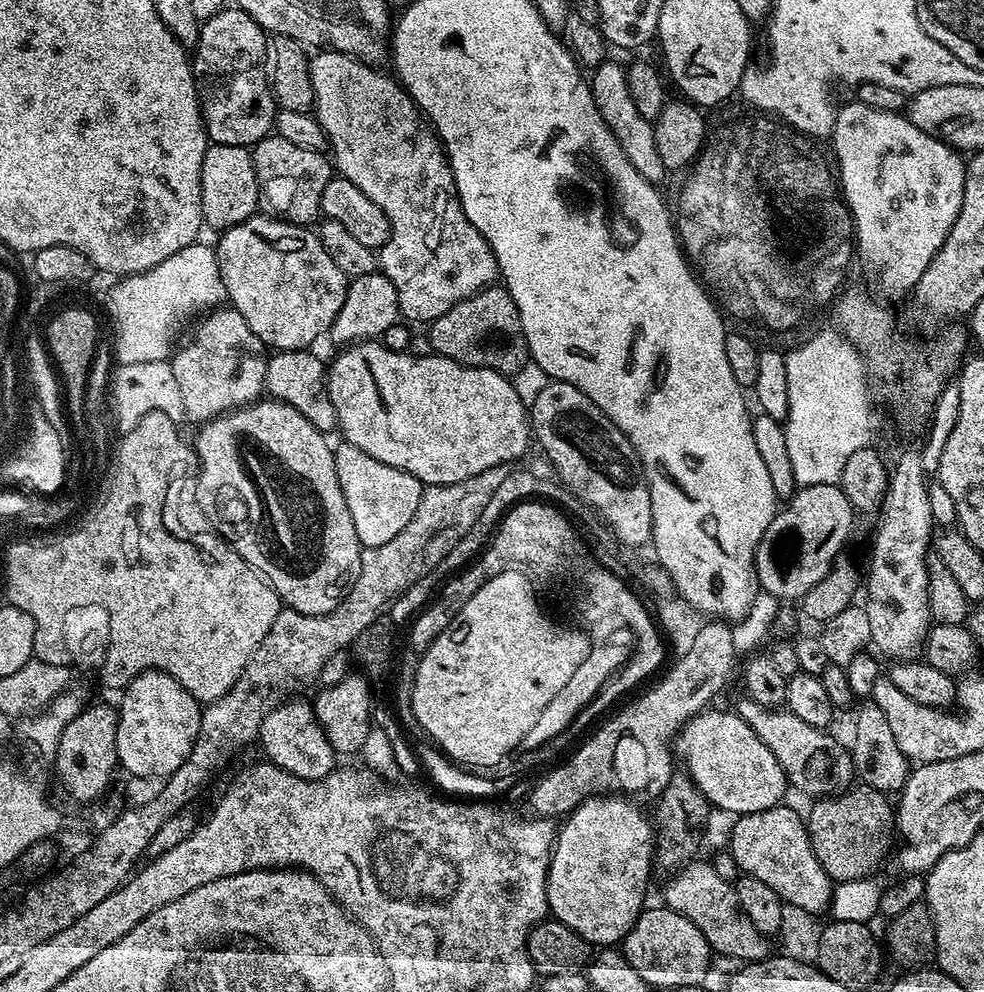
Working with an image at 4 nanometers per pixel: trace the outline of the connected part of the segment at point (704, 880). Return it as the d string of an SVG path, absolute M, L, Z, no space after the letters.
M701 862L687 863L683 869L671 877L664 888L663 903L675 912L681 912L690 922L694 922L708 939L717 953L733 956L736 962L762 960L769 955L769 937L754 926L742 906L735 887L716 868Z

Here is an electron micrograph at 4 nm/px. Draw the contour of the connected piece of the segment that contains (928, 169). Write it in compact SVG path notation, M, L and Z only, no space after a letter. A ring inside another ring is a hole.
M859 102L851 103L837 111L836 118L832 121L830 143L832 152L836 155L834 168L838 173L838 187L844 203L852 213L858 260L864 263L865 270L872 275L881 297L911 293L922 278L926 266L930 266L938 250L942 250L958 218L958 210L962 210L966 160L957 149L951 148L939 136L918 130L918 126L914 126L907 115L874 110L874 106Z

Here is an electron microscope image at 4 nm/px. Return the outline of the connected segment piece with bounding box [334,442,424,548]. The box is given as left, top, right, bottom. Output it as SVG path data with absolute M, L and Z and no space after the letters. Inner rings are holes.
M337 443L334 451L338 480L346 504L350 506L350 516L354 518L354 528L358 530L361 545L369 548L390 542L390 538L399 534L406 522L414 518L414 510L418 510L418 502L424 493L420 480L394 466L386 466L386 462L380 462L353 444Z

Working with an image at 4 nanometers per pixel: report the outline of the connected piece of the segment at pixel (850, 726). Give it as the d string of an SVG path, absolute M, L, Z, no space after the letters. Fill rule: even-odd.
M856 702L846 708L835 709L828 733L832 742L848 753L853 771L863 785L893 792L903 787L910 771L910 762L898 748L886 716L875 702Z

